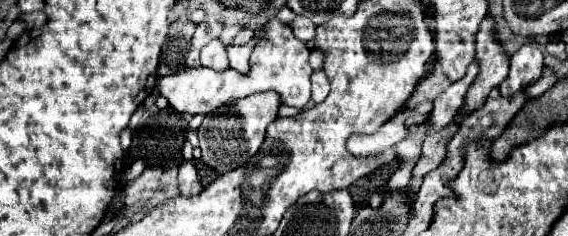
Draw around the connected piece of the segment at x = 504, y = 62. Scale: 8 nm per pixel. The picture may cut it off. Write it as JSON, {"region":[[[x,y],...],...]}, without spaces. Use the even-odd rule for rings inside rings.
{"region":[[[485,18],[483,24],[479,26],[475,60],[479,64],[479,74],[469,86],[465,94],[465,102],[453,120],[461,120],[471,112],[475,112],[479,106],[483,106],[483,102],[487,100],[487,94],[507,78],[509,56],[497,44],[493,34],[493,22],[489,18]]]}

